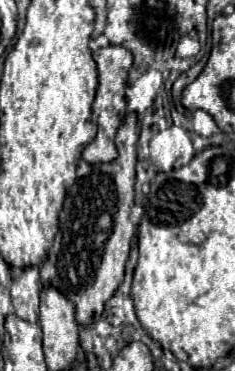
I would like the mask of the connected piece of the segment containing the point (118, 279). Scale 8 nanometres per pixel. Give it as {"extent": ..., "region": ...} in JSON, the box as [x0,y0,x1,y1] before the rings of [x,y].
{"extent":[41,114,137,326],"region":[[[127,114],[115,138],[115,146],[119,150],[117,160],[95,164],[89,176],[79,178],[67,190],[67,198],[59,214],[59,232],[45,264],[41,264],[43,288],[47,288],[47,284],[59,288],[59,292],[75,304],[75,320],[81,326],[89,326],[101,318],[107,300],[123,282],[123,270],[129,258],[131,238],[135,234],[135,226],[129,220],[129,208],[135,198],[133,156],[137,162],[137,140],[137,116]]]}

